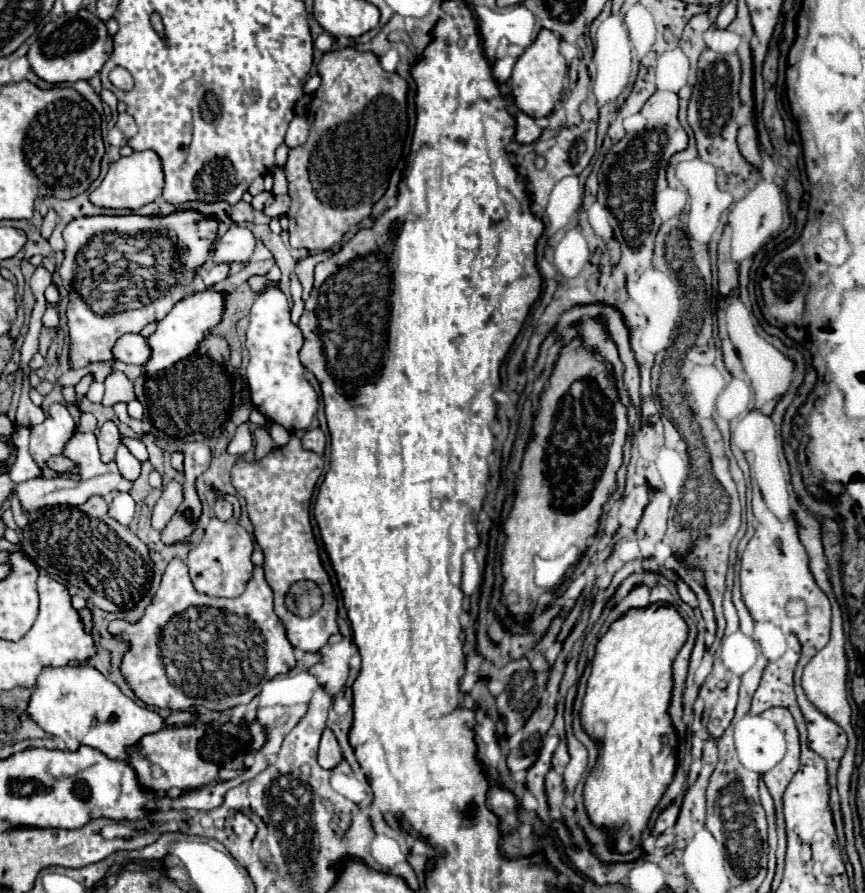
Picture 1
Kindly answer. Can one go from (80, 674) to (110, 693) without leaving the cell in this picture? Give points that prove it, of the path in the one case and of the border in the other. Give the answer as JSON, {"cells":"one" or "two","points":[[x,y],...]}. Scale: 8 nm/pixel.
{"cells":"one","points":[[95,685]]}

